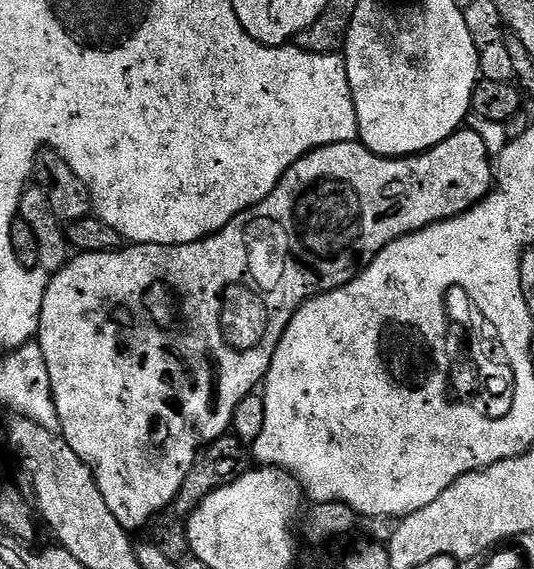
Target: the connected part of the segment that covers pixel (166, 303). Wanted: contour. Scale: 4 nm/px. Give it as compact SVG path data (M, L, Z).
M468 128L457 129L433 149L427 149L425 153L414 153L411 157L380 157L377 153L371 153L359 140L324 145L298 159L298 163L294 163L290 171L282 175L282 179L276 184L274 191L266 195L266 199L262 199L245 213L239 213L237 217L230 219L230 223L226 223L226 227L203 237L201 241L181 245L132 243L109 253L80 253L73 256L59 271L51 274L46 295L42 299L38 344L42 347L42 355L46 355L46 371L50 371L54 407L60 420L59 432L64 441L74 447L74 455L78 455L78 459L82 459L82 463L90 467L102 491L102 497L106 499L106 507L110 507L114 519L118 519L124 529L135 531L144 524L147 526L155 522L175 502L182 482L186 475L190 475L190 467L194 467L201 452L231 430L234 407L238 407L238 403L242 403L246 395L261 388L262 379L270 371L274 351L278 351L278 343L290 319L301 305L312 297L350 283L390 243L414 231L422 231L439 221L462 215L488 196L494 184L494 165L490 157L488 161L488 145L484 142L483 135Z

